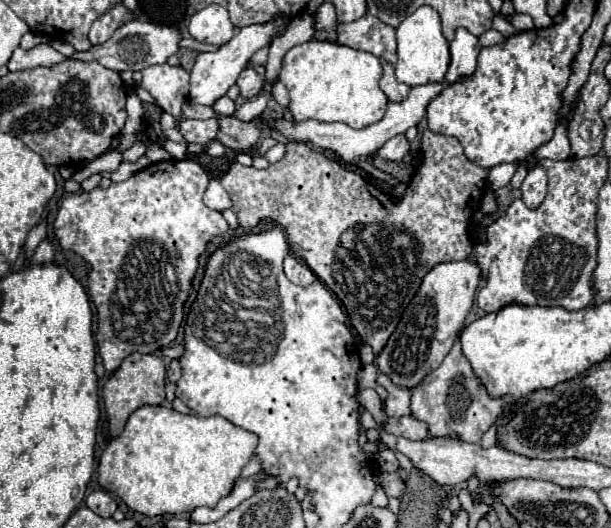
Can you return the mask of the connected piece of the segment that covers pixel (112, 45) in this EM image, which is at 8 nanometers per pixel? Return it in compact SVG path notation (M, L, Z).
M129 21L121 29L117 29L107 43L95 45L85 53L77 51L73 55L73 59L97 61L103 67L113 69L113 71L141 71L147 65L167 63L167 59L179 51L179 41L181 39L183 39L183 35L177 27L157 25L157 23L149 23L149 21Z

